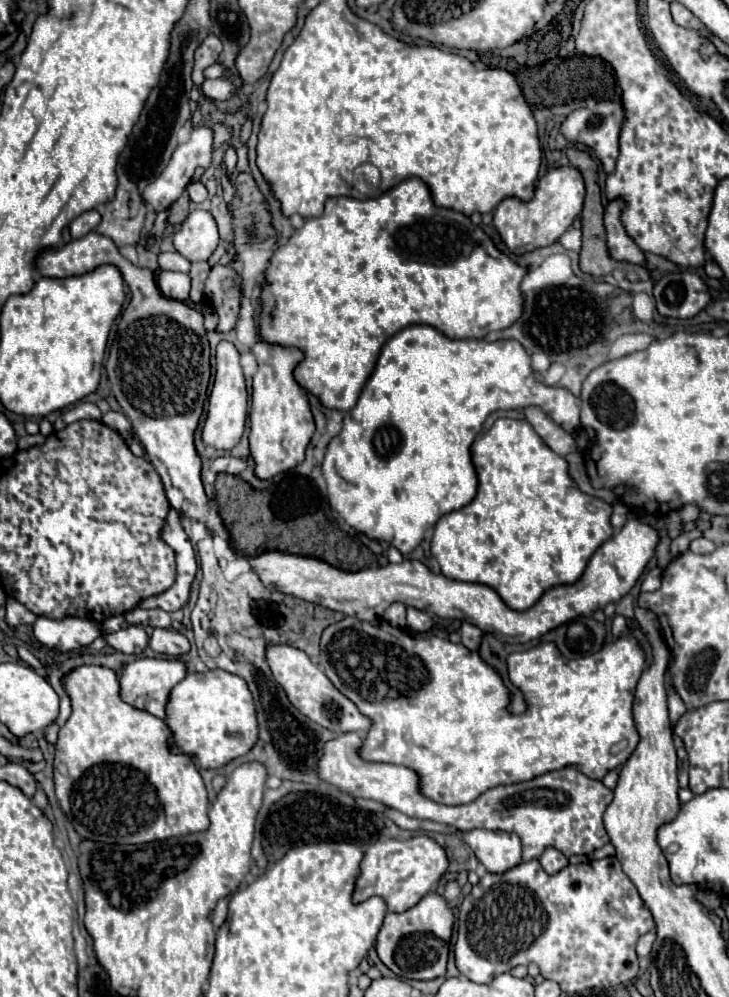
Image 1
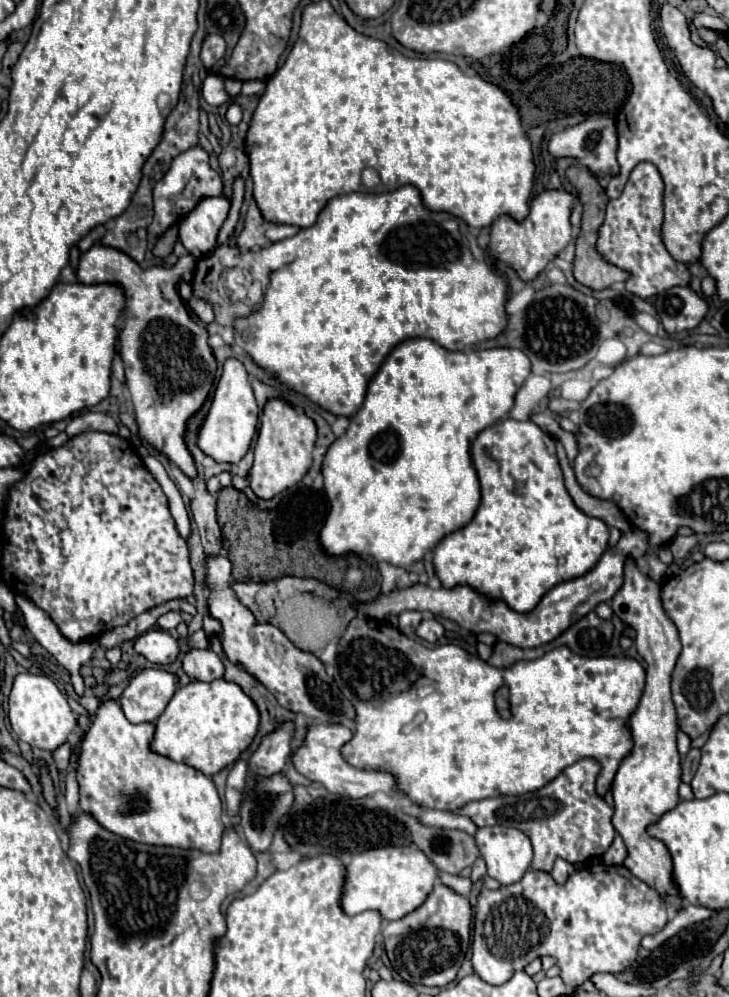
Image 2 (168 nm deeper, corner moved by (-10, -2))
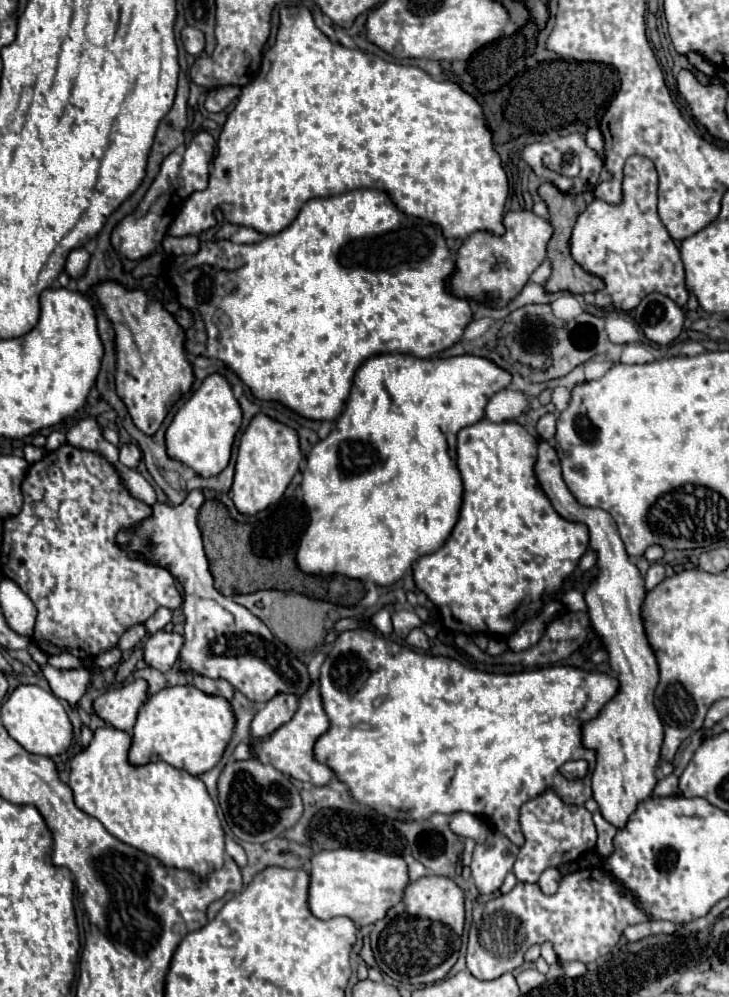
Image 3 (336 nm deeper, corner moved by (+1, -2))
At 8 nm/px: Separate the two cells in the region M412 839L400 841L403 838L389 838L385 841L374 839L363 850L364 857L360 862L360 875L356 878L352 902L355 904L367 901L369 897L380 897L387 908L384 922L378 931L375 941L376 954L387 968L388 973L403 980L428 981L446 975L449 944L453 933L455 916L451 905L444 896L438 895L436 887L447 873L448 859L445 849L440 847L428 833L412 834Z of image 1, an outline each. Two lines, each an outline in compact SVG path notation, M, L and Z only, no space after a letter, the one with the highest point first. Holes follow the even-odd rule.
M416 833L410 837L412 839L406 841L400 841L403 838L389 838L385 841L374 839L369 843L363 850L364 857L360 862L360 875L356 878L352 902L363 903L369 897L376 896L384 901L387 912L403 913L439 886L449 865L445 849L428 833Z
M437 890L429 891L414 907L403 913L386 912L375 941L376 954L388 973L403 980L428 981L446 975L449 944L455 916L451 905Z

